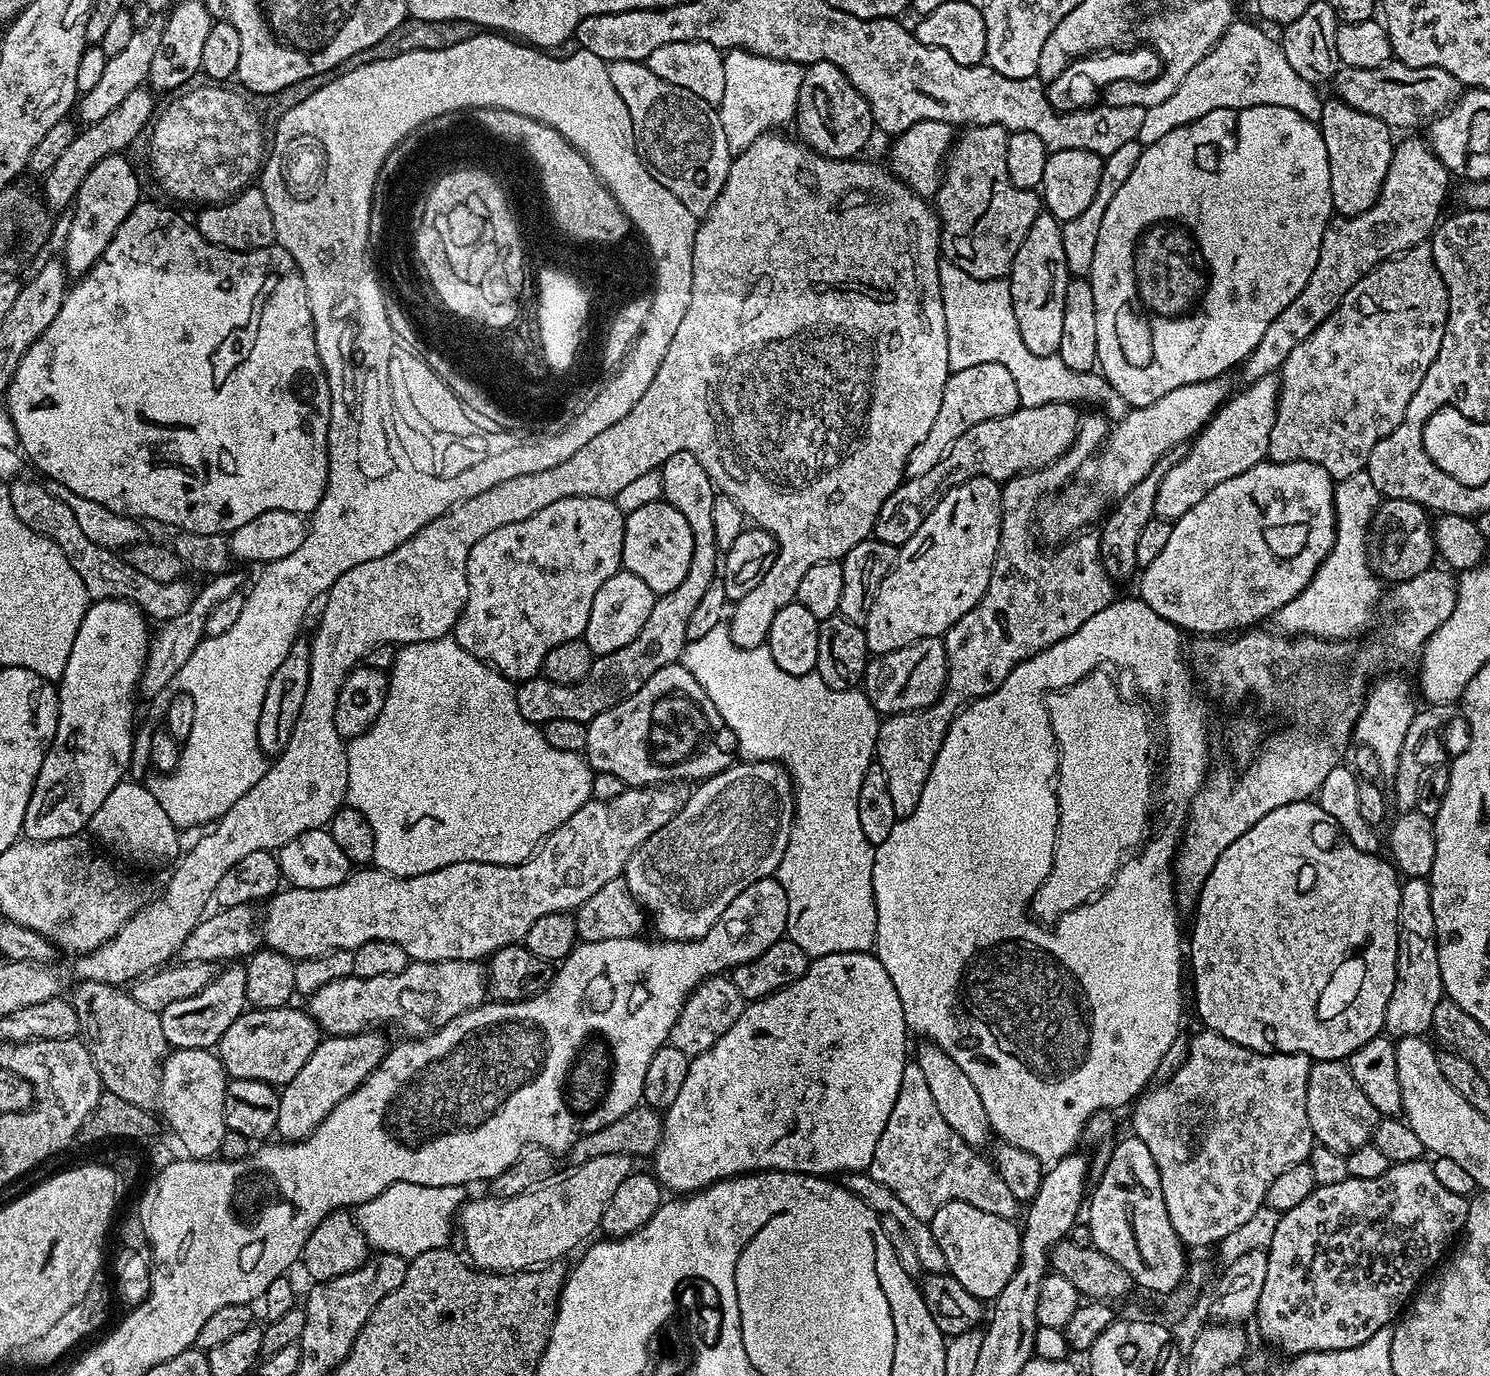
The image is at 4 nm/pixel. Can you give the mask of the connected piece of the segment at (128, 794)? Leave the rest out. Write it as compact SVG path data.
M113 783L110 794L106 794L106 802L102 802L102 806L98 806L98 810L91 813L87 831L93 832L91 835L101 845L104 843L103 847L109 853L117 852L124 860L133 860L136 864L164 864L172 859L175 861L182 852L181 833L174 826L174 822L170 822L166 810L162 810L158 798L154 798L147 786L143 783L128 783Z

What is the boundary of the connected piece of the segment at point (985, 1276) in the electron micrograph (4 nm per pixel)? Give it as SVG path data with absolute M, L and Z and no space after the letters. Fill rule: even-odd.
M951 1200L937 1210L930 1223L934 1239L938 1241L938 1246L942 1246L942 1254L946 1254L947 1275L962 1282L969 1296L977 1296L981 1302L991 1302L998 1294L1002 1294L1002 1286L1006 1286L1006 1282L1010 1282L1010 1278L1016 1273L1020 1261L1021 1229L1013 1221L998 1218L998 1214L987 1207L979 1208L978 1205L979 1203L971 1200Z

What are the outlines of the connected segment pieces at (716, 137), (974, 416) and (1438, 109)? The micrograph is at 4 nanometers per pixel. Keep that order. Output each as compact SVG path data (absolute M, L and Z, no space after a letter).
M613 60L608 64L608 73L610 82L614 82L614 90L618 90L618 98L622 98L626 110L630 110L636 152L641 160L692 216L707 216L718 194L722 194L722 186L726 186L734 159L734 148L726 142L719 111L702 102L698 94L690 94L690 90L682 90L682 86L658 78L647 63Z
M982 362L982 366L966 366L957 368L951 373L946 382L946 390L942 390L942 407L934 418L934 426L930 426L930 434L910 450L908 461L904 467L907 478L918 478L926 474L970 430L970 426L978 426L978 422L986 422L990 418L1002 418L1015 412L1020 407L1018 386L1006 366L998 366L998 362Z
M1395 58L1382 66L1373 66L1371 70L1341 66L1334 77L1335 84L1335 99L1346 102L1346 106L1354 106L1354 110L1362 110L1362 114L1374 114L1374 118L1382 118L1382 122L1386 122L1393 130L1416 128L1420 123L1423 125L1435 120L1462 95L1462 85L1446 70L1406 66Z

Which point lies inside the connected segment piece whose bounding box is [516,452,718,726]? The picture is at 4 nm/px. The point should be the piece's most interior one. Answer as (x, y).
(687, 487)

